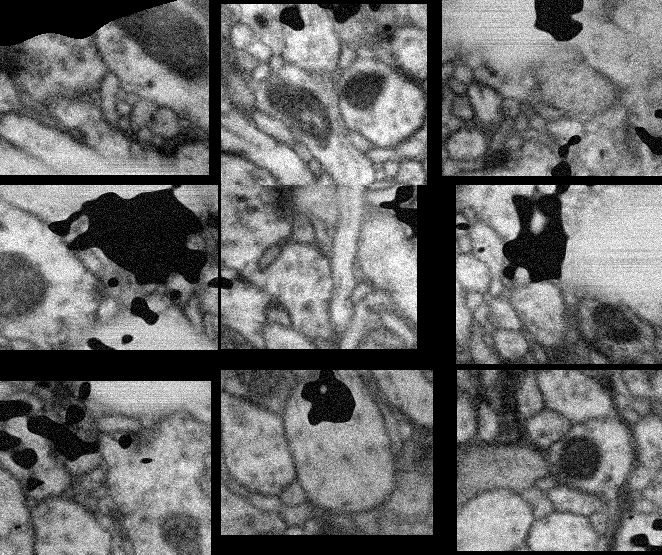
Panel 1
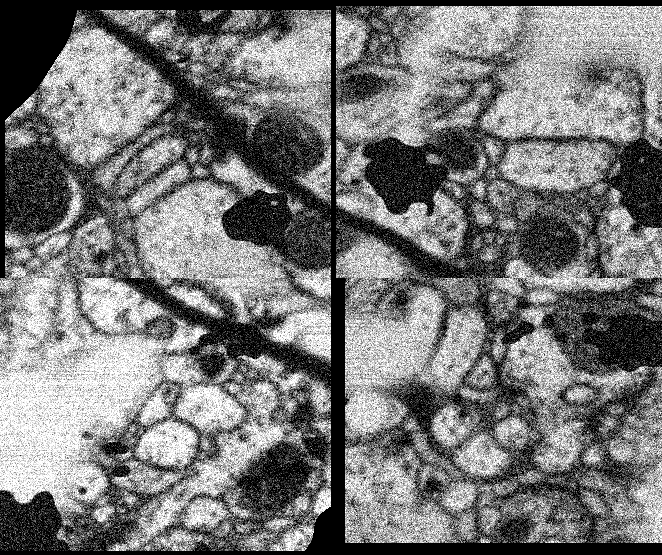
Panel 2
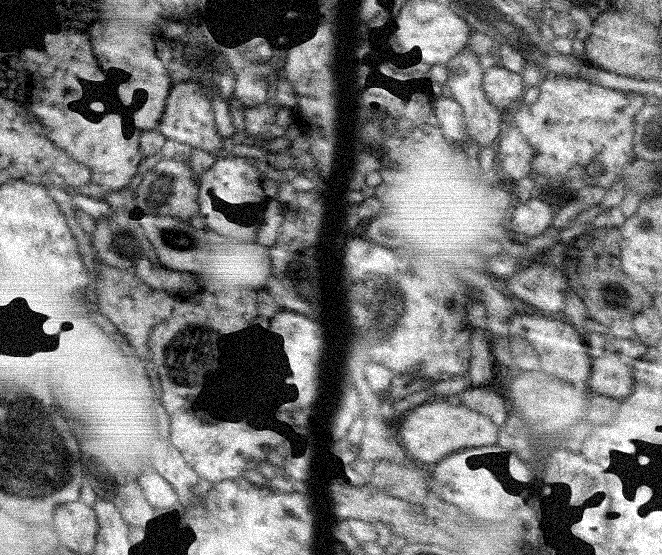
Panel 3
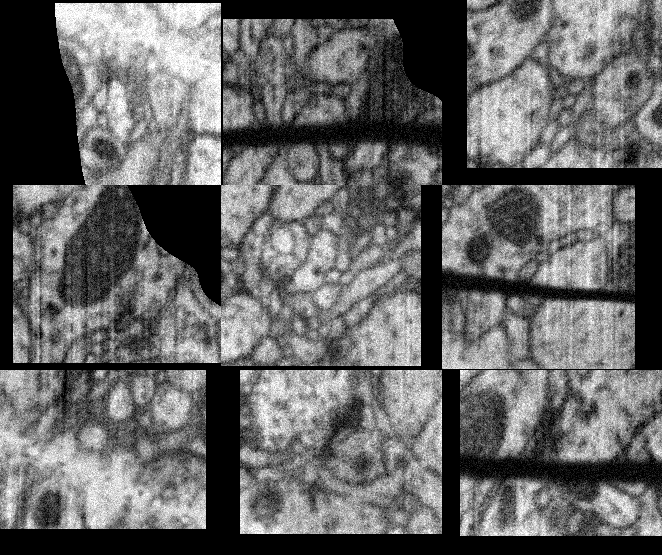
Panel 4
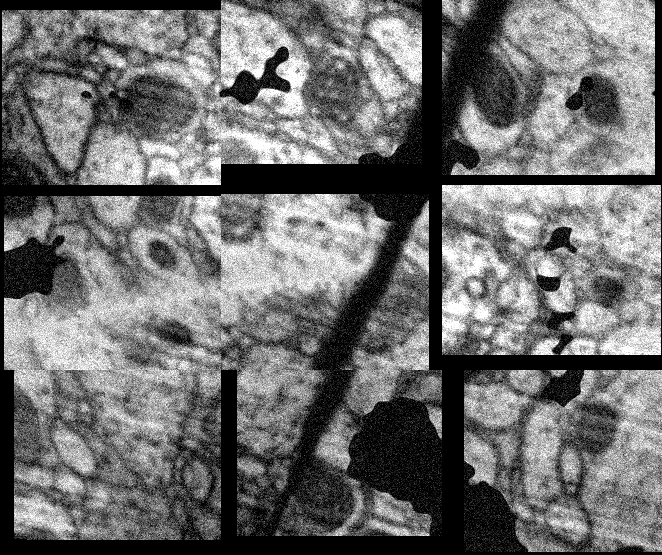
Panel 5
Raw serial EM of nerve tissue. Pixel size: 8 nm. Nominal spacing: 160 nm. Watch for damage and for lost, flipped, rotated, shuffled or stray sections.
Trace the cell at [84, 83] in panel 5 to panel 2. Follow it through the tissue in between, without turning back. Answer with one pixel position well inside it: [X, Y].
[533, 98]

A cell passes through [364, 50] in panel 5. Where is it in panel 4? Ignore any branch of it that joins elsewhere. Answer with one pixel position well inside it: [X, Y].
[343, 57]

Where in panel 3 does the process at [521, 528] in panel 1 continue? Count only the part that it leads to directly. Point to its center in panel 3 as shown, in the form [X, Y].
[436, 429]

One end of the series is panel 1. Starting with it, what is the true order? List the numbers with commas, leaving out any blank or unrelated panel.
1, 4, 3, 2, 5

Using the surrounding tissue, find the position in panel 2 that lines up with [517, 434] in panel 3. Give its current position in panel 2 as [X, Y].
[433, 387]

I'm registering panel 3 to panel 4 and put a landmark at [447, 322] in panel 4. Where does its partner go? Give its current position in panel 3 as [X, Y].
[298, 499]

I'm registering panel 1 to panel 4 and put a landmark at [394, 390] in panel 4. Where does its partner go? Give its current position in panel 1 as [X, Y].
[562, 103]

